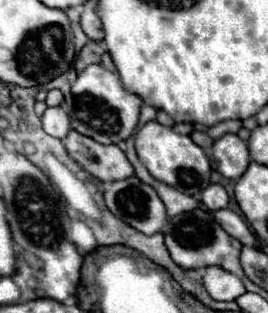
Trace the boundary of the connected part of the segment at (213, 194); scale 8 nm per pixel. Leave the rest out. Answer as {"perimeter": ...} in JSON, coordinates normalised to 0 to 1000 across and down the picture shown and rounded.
{"perimeter":[[[780,591],[757,623],[750,623],[750,642],[757,655],[780,668],[780,674],[810,674],[810,668],[840,668],[847,661],[847,610],[825,597],[825,591]]]}

